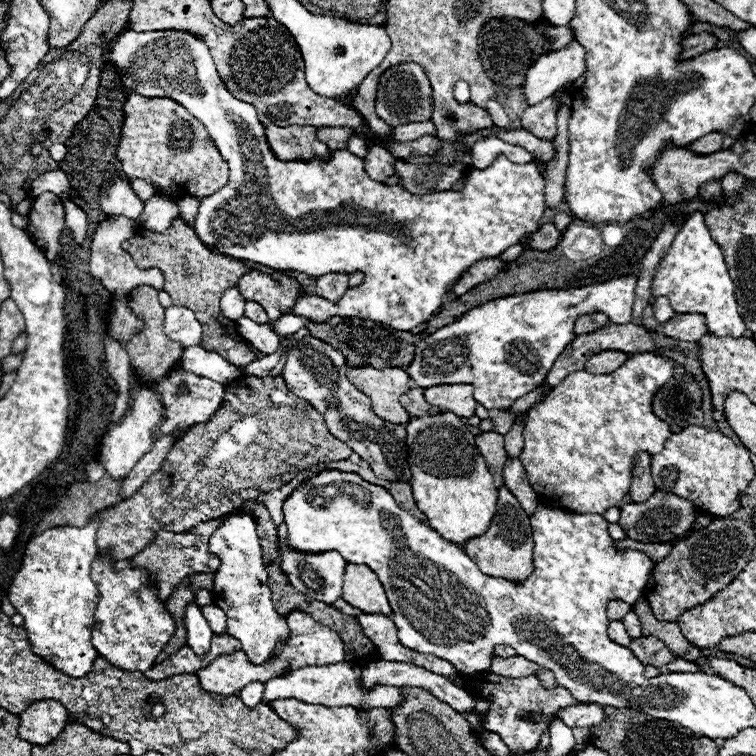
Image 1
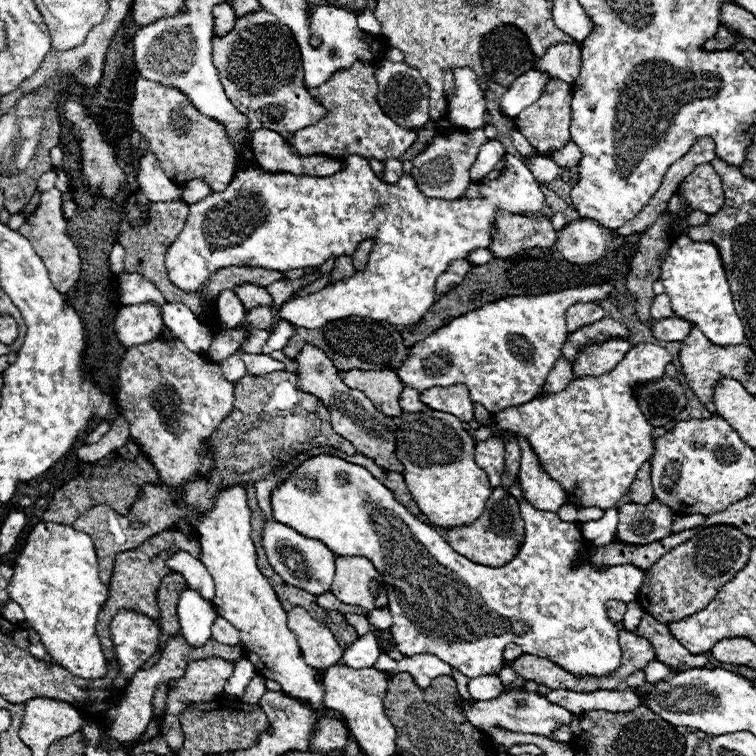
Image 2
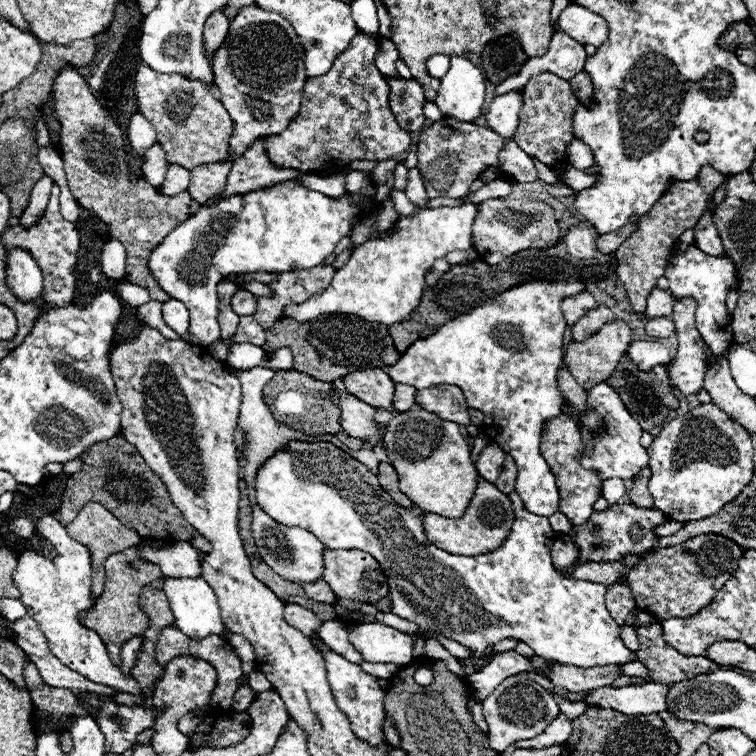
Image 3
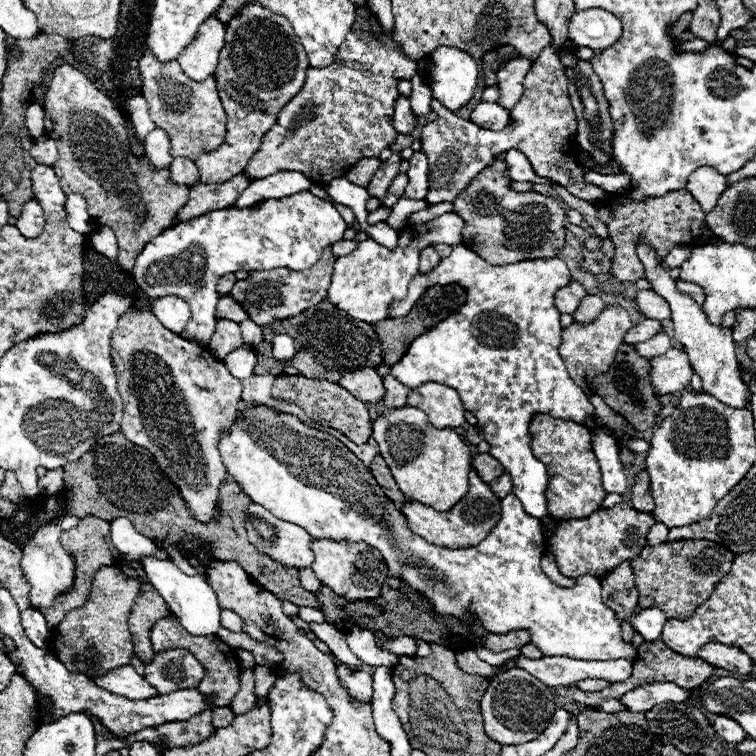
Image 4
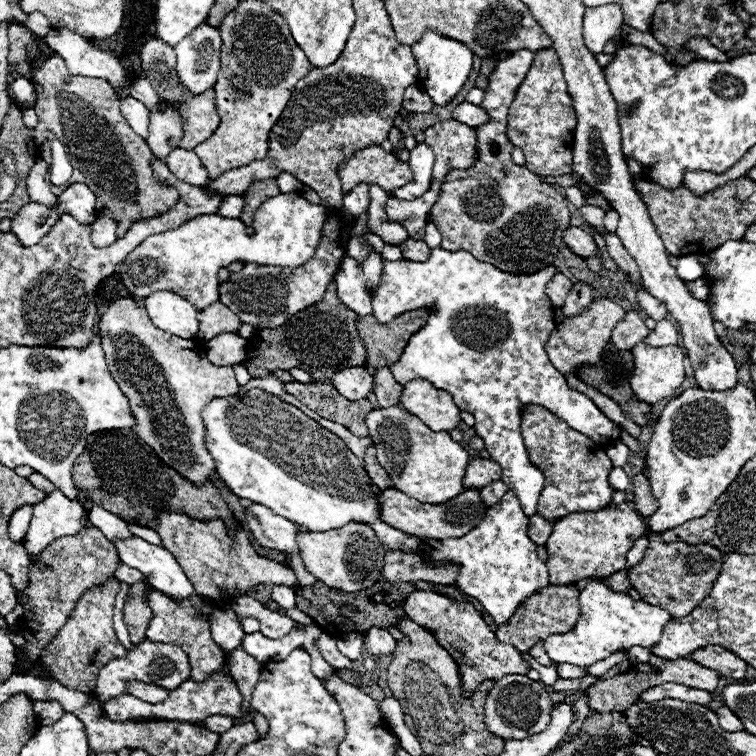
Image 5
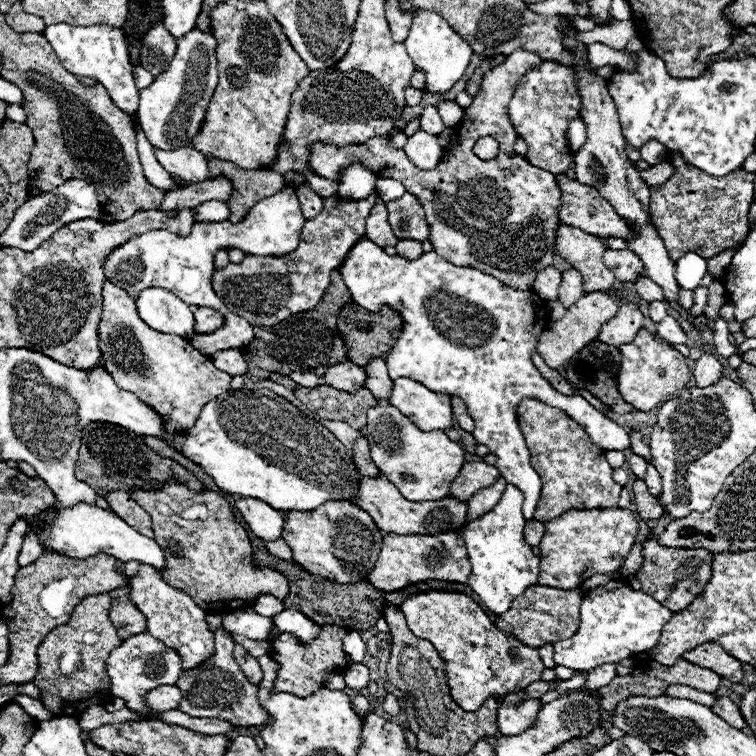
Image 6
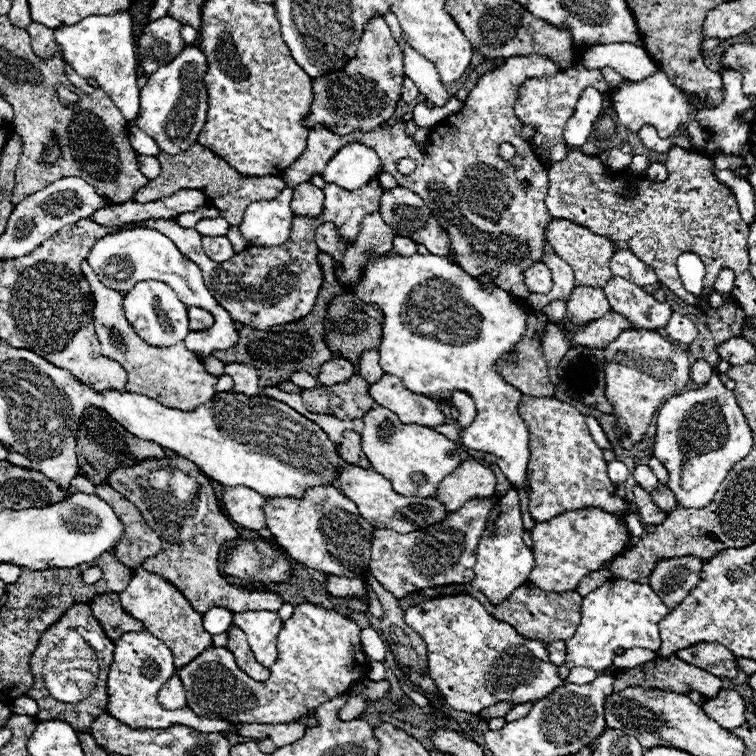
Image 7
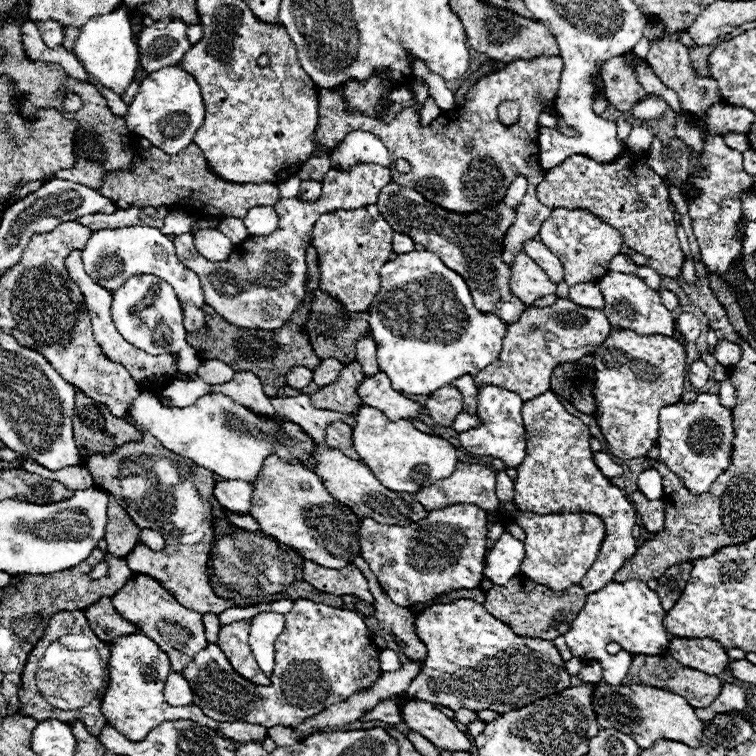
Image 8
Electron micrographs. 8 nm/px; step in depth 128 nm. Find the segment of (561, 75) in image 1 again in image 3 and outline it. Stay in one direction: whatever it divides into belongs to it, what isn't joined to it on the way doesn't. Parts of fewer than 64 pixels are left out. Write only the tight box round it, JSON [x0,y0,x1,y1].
[486,92,538,182]

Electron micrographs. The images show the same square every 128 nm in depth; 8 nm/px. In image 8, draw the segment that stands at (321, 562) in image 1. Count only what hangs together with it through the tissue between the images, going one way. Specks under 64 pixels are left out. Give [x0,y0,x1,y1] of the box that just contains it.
[214,478,252,514]

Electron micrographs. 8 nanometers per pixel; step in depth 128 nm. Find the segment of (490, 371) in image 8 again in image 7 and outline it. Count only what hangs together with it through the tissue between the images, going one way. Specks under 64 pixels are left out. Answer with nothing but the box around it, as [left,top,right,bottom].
[496,310,632,396]

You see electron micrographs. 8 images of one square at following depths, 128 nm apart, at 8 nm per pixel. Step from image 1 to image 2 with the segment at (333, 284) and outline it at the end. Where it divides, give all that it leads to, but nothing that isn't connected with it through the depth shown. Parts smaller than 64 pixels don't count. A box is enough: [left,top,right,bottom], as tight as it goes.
[332,256,354,280]

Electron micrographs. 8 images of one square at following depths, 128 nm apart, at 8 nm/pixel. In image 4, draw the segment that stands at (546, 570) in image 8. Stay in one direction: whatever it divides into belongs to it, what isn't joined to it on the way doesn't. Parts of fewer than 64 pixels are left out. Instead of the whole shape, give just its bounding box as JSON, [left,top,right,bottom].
[548,504,656,578]

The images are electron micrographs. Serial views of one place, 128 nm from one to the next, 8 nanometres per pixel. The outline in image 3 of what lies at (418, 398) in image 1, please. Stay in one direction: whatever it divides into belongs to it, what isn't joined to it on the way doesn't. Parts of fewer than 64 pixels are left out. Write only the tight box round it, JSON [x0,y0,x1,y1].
[394,384,416,412]

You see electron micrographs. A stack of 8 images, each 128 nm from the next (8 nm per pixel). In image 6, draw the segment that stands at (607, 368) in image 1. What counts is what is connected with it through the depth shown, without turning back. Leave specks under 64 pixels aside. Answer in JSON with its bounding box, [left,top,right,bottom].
[536,292,618,370]

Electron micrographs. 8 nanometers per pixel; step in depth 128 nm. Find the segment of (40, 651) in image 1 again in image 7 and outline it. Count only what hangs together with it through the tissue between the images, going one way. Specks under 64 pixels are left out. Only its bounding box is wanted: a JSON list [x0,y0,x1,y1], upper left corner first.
[158,674,186,710]

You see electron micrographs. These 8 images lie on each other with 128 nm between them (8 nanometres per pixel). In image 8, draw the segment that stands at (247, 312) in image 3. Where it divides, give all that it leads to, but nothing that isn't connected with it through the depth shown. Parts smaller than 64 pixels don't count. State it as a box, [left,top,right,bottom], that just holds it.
[182,304,206,332]

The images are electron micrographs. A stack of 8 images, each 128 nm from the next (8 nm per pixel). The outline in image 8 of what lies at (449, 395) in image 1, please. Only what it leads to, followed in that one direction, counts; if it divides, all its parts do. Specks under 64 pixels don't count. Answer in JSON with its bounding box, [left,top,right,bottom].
[356,372,422,420]

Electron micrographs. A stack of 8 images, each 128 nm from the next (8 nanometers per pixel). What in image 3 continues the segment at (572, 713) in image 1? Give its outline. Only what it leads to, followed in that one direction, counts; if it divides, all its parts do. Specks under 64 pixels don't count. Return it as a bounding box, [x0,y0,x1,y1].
[484,676,560,752]

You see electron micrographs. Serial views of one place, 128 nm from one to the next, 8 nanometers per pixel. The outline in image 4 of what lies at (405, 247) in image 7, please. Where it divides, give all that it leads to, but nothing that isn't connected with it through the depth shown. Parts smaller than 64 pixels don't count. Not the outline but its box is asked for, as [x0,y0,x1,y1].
[420,248,440,272]

